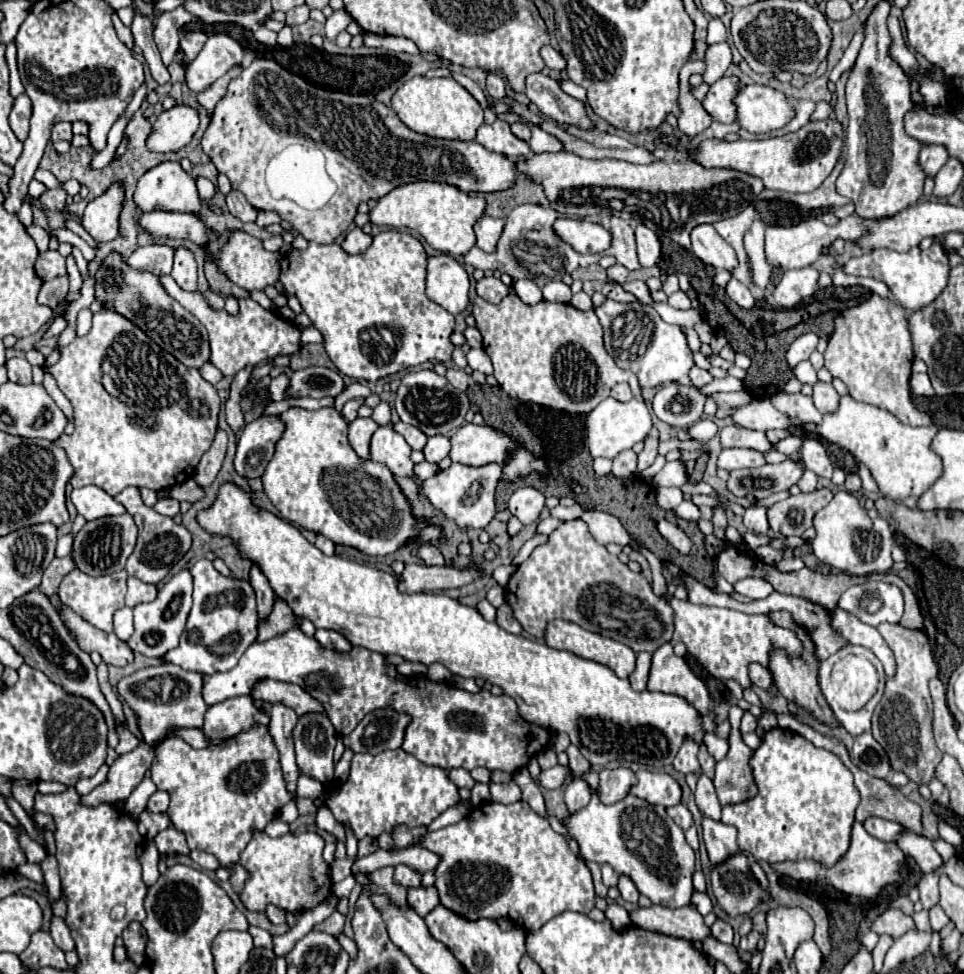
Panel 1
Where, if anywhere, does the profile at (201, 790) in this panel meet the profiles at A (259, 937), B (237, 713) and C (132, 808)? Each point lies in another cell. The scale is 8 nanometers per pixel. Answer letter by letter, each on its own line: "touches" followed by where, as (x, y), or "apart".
A: apart
B: touches (246, 730)
C: touches (154, 783)

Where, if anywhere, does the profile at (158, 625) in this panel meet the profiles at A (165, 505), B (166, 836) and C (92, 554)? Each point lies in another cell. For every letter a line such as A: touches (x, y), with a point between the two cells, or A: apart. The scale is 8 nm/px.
A: apart
B: apart
C: apart

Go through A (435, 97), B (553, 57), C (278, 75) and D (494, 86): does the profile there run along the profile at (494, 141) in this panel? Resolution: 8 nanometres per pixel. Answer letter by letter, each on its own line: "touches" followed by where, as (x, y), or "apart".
A: touches (476, 130)
B: apart
C: touches (494, 151)
D: apart

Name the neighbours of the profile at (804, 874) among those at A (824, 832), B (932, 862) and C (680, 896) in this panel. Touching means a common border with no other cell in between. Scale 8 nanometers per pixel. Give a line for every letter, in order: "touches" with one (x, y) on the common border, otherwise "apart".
A: touches (817, 861)
B: touches (902, 850)
C: apart

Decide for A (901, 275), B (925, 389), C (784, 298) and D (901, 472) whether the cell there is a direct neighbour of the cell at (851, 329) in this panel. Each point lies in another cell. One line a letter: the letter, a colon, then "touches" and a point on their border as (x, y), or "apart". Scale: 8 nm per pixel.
A: touches (900, 305)
B: touches (909, 384)
C: apart
D: touches (888, 411)

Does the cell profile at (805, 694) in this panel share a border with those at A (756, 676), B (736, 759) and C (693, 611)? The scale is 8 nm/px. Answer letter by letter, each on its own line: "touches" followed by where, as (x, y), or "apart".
A: touches (770, 675)
B: apart
C: touches (779, 647)

